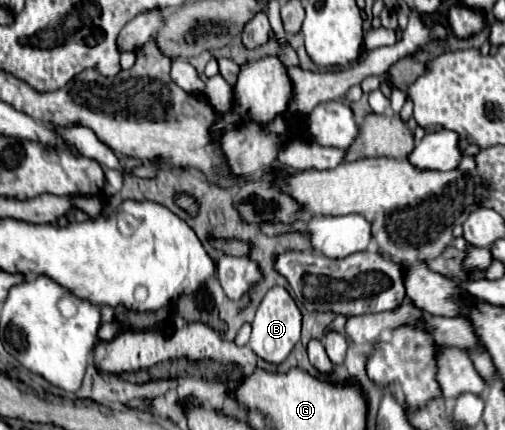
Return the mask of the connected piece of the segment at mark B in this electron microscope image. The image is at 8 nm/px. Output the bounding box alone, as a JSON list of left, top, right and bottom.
[248,286,302,364]

